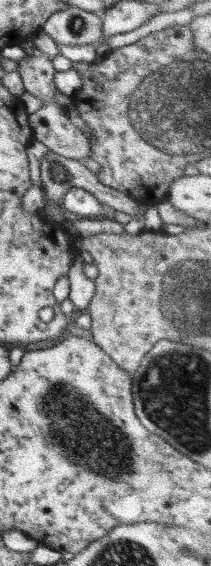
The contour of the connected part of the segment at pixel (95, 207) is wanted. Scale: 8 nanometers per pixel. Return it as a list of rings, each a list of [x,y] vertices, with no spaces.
[[[71,188],[59,205],[66,217],[113,218],[115,212],[111,207],[101,204],[94,194],[82,188]]]

